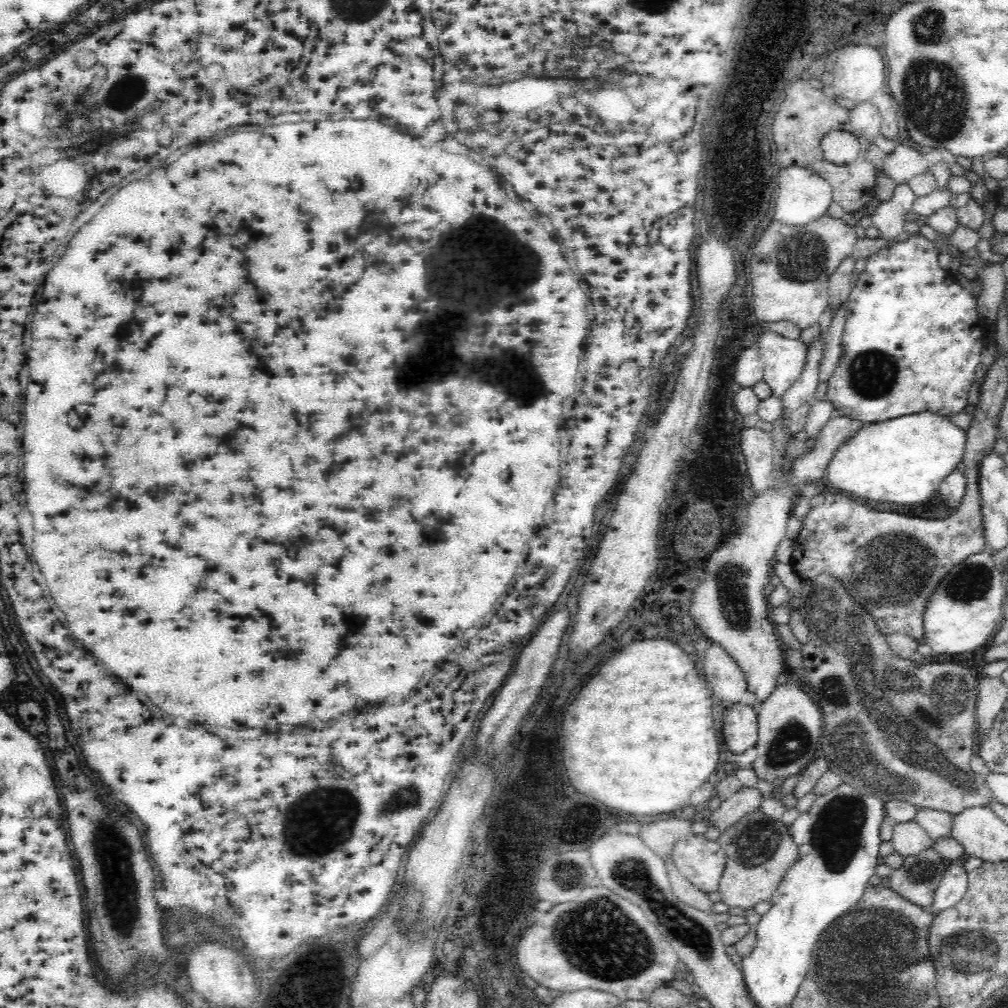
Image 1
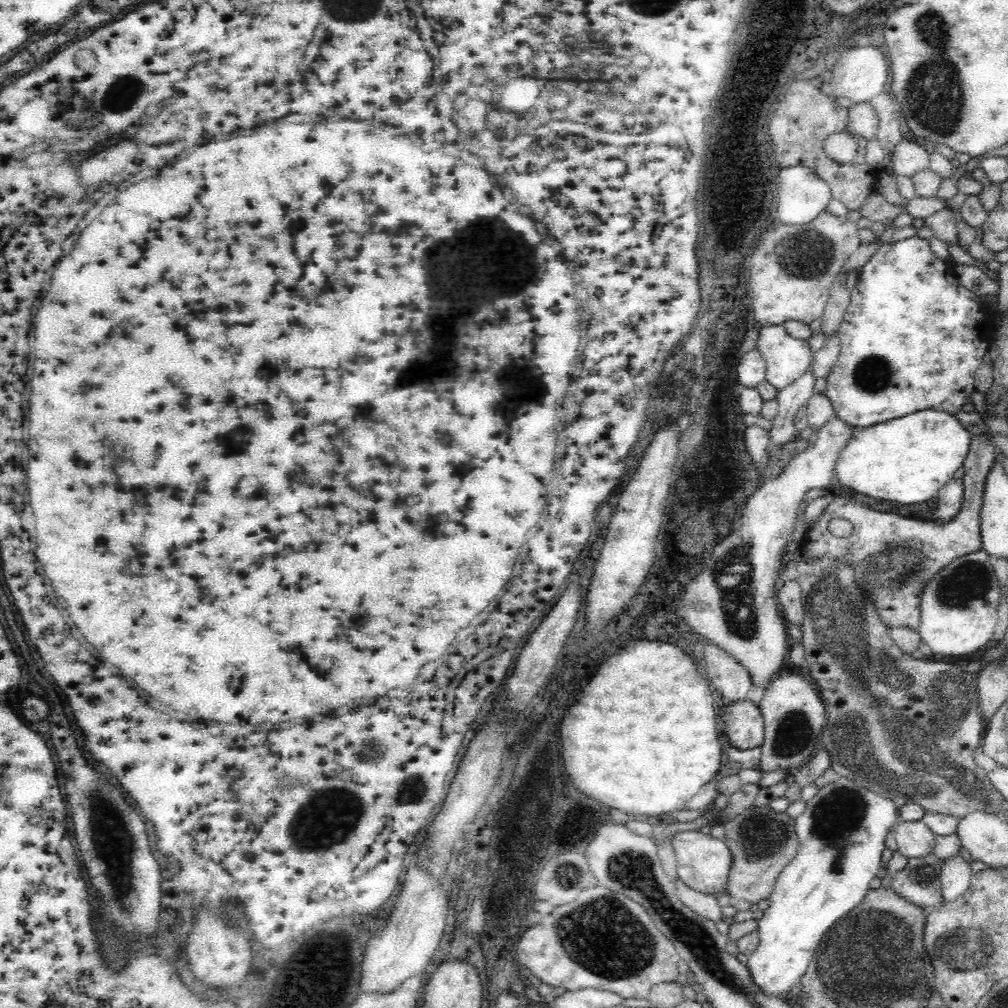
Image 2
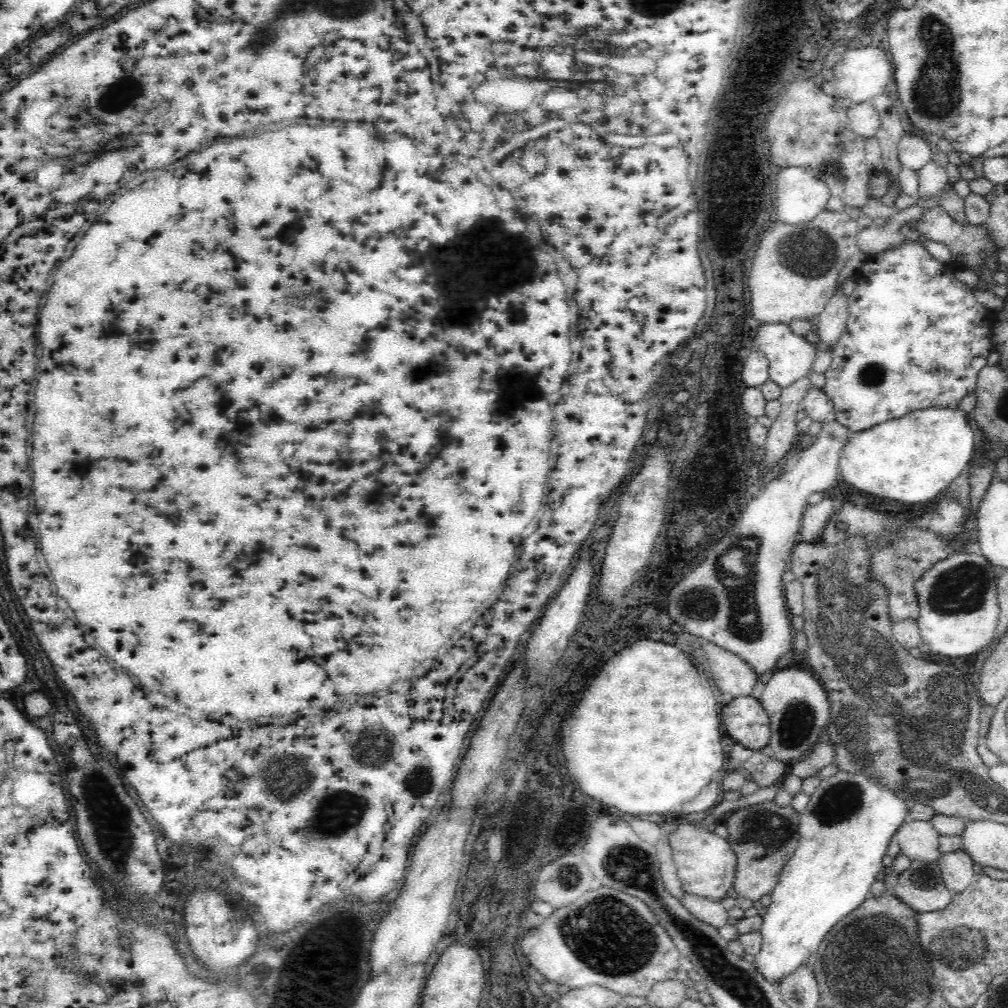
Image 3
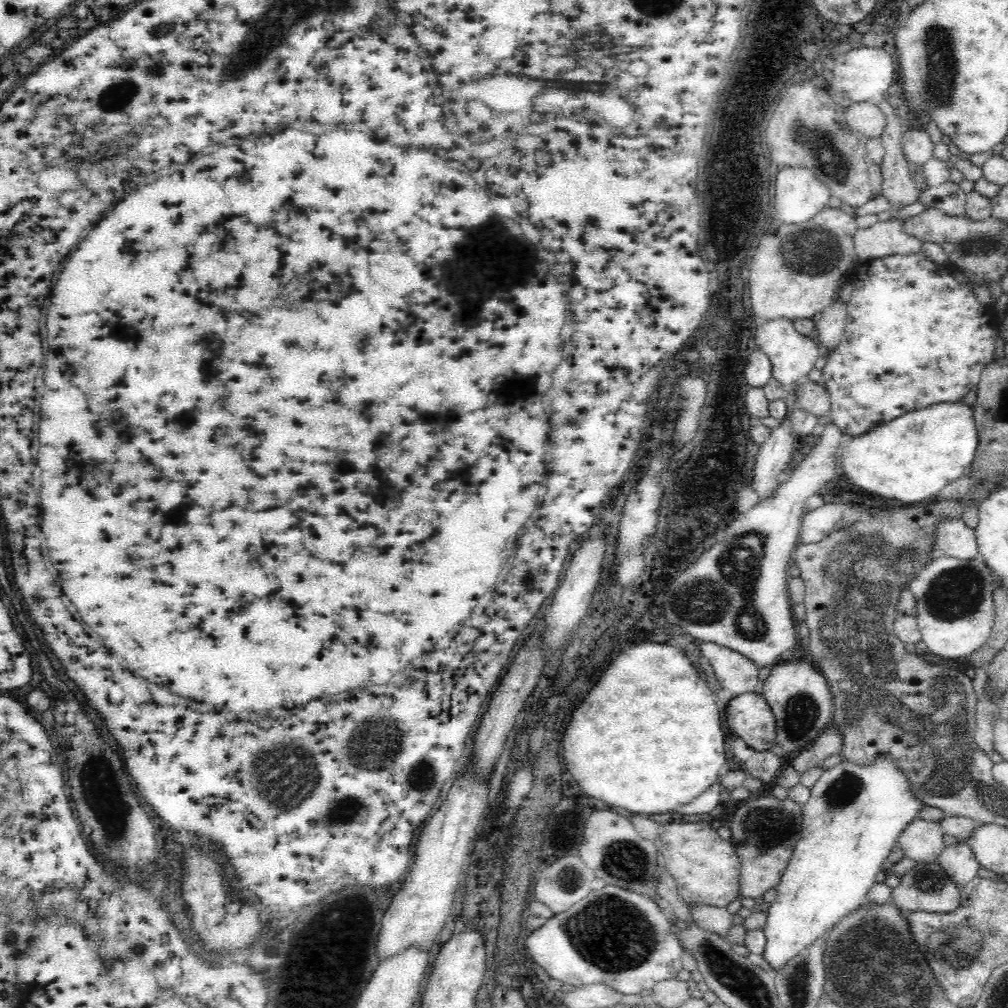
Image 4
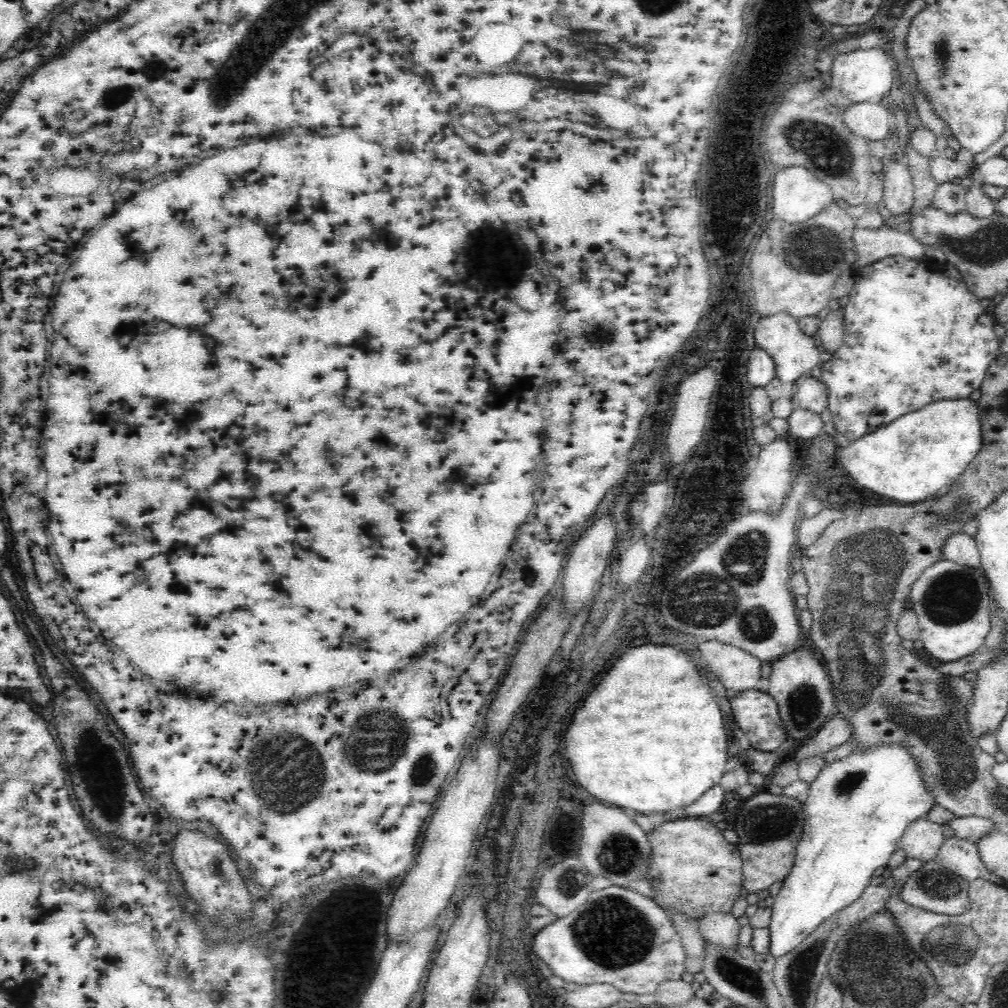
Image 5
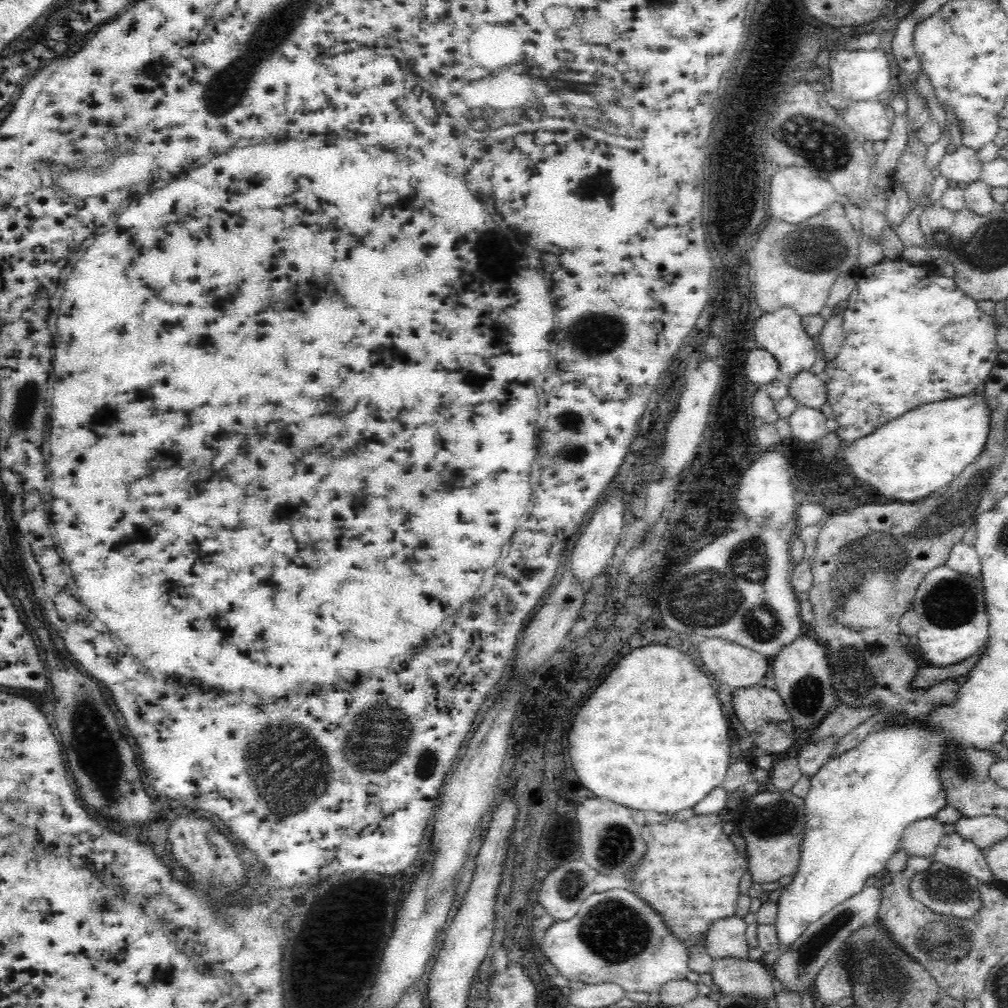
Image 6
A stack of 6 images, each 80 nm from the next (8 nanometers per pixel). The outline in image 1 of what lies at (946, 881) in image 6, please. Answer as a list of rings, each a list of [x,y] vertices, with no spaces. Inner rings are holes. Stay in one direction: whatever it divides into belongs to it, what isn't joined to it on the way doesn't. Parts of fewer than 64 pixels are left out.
[[[933,847],[903,857],[902,866],[889,875],[890,889],[918,906],[928,908],[940,885],[948,860]]]

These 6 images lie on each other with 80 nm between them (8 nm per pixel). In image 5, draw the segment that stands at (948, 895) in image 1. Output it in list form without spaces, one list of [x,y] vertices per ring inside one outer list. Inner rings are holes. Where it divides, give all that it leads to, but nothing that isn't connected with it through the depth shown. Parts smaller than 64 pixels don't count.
[[[956,836],[949,838],[942,843],[934,860],[948,872],[956,873],[958,877],[962,877],[966,881],[986,878],[998,885],[1003,885],[1002,879],[982,865],[978,847],[973,842]]]

